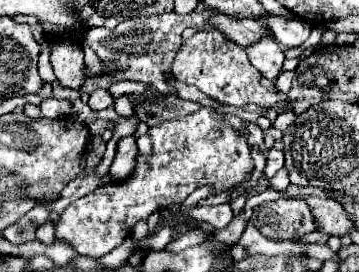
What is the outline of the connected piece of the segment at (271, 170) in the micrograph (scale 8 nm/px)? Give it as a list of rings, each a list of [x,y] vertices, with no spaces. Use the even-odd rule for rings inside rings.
[[[270,149],[268,161],[266,161],[266,169],[264,169],[264,177],[272,179],[282,167],[284,167],[284,153],[276,151],[276,149]]]

